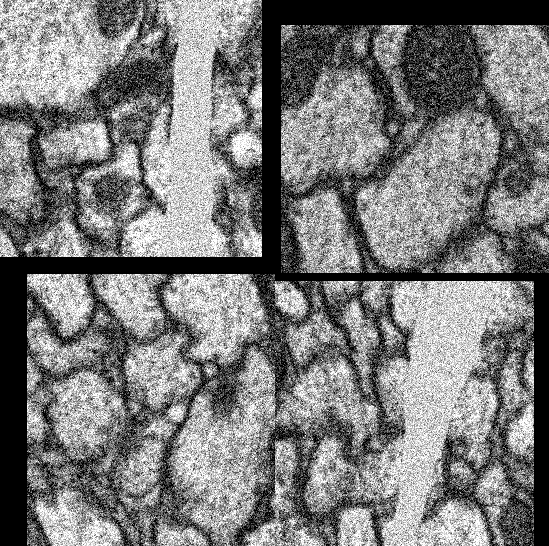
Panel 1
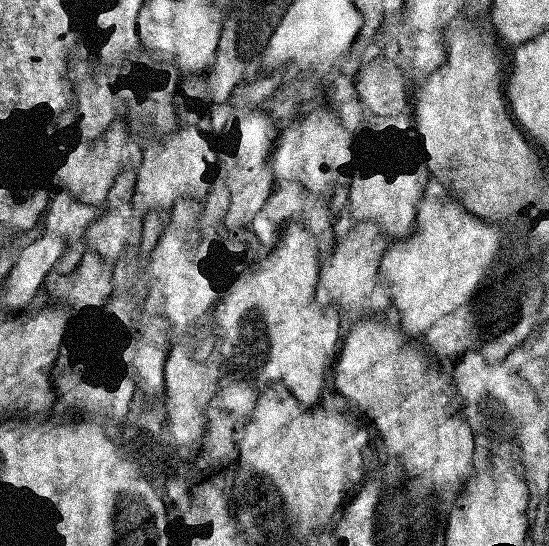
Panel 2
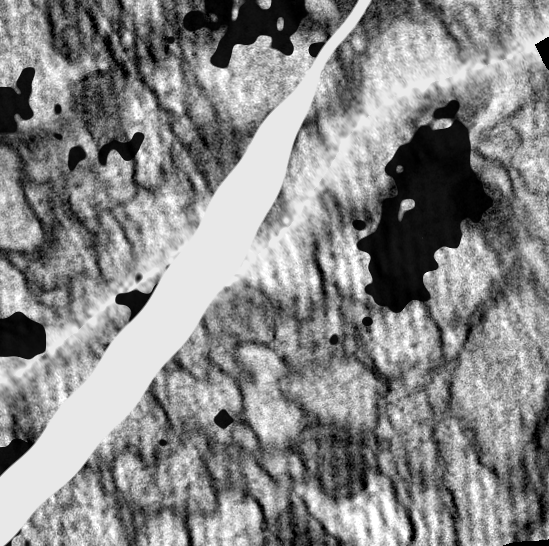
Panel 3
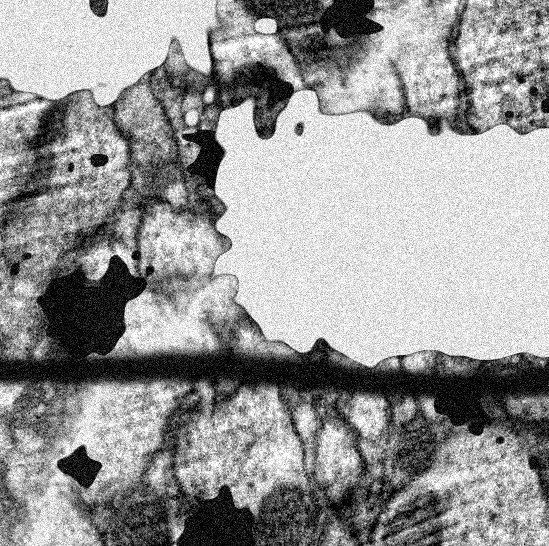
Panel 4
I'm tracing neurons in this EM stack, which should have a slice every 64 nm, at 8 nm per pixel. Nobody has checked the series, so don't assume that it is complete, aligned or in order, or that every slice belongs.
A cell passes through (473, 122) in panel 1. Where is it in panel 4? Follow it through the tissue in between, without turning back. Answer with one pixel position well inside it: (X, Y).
(118, 420)

